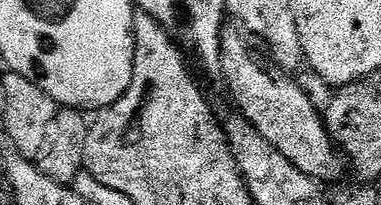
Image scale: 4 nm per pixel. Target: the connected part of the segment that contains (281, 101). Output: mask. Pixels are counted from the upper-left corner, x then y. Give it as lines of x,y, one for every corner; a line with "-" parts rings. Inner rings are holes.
227,27
222,33
220,76
221,79
226,79
226,84
230,87
230,96
238,107
235,109
305,176
311,176
323,185
340,179
342,168
344,172
344,160
328,134
319,105
317,108
310,101
309,94
294,81
294,78
278,70
269,72
264,65
257,64
249,46
246,45
247,37
237,27
234,28

